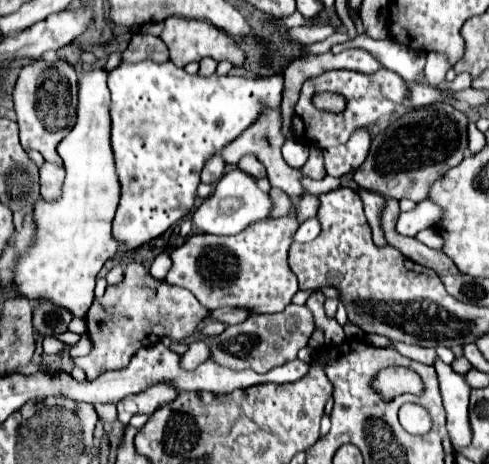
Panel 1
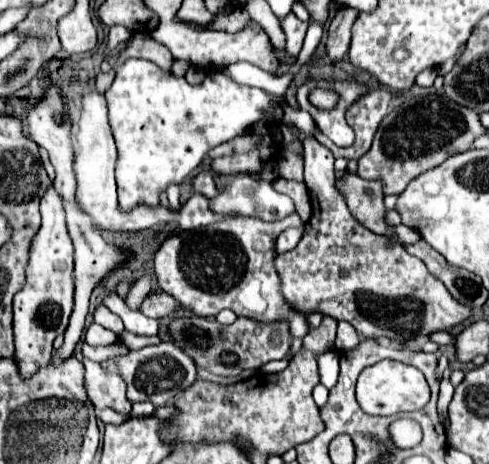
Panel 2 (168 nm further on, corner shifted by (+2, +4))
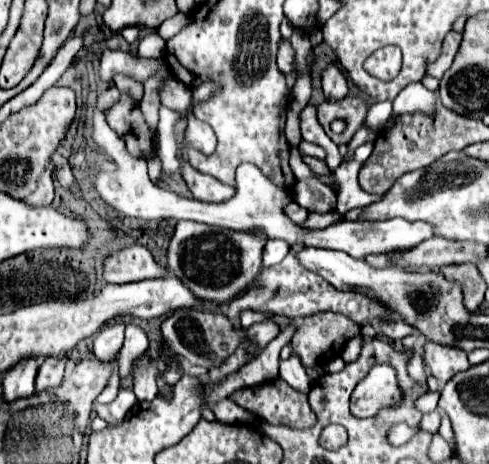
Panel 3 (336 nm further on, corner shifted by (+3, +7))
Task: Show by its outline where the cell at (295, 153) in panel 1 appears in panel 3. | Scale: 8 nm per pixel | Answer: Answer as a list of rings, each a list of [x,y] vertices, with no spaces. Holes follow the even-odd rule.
[[[318,178],[296,180],[292,196],[294,202],[298,202],[308,212],[334,212],[336,208],[336,194]]]

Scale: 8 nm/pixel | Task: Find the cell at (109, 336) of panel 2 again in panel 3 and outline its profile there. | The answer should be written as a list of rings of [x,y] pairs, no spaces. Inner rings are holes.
[[[122,322],[106,324],[104,328],[100,328],[94,338],[94,356],[104,362],[112,362],[118,348],[122,346],[125,328],[126,325]]]

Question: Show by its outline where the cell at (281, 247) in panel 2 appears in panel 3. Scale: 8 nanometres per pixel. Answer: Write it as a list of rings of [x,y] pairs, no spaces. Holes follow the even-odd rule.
[[[268,240],[264,246],[264,256],[262,256],[264,266],[272,266],[284,260],[284,256],[288,254],[288,248],[290,244],[286,240]]]

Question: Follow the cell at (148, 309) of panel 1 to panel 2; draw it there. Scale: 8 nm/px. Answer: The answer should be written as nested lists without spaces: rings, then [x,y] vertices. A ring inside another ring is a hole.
[[[83,359],[83,365],[87,391],[95,409],[113,409],[129,417],[133,403],[129,403],[125,395],[125,381],[121,379],[121,375],[107,373],[101,369],[99,363],[93,363],[89,359]]]

